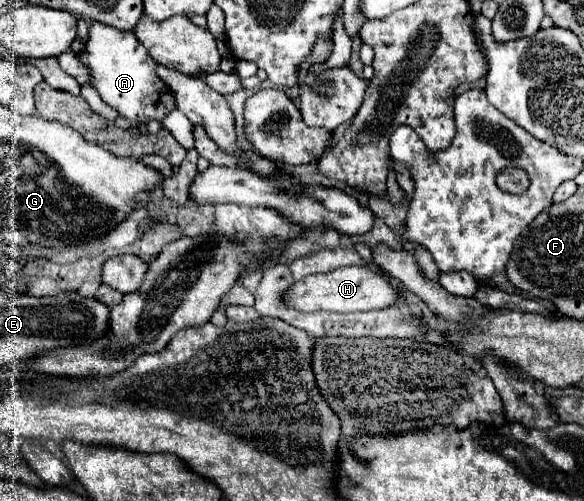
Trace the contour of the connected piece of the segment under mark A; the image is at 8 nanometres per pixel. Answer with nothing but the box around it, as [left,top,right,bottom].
[79,23,175,125]

